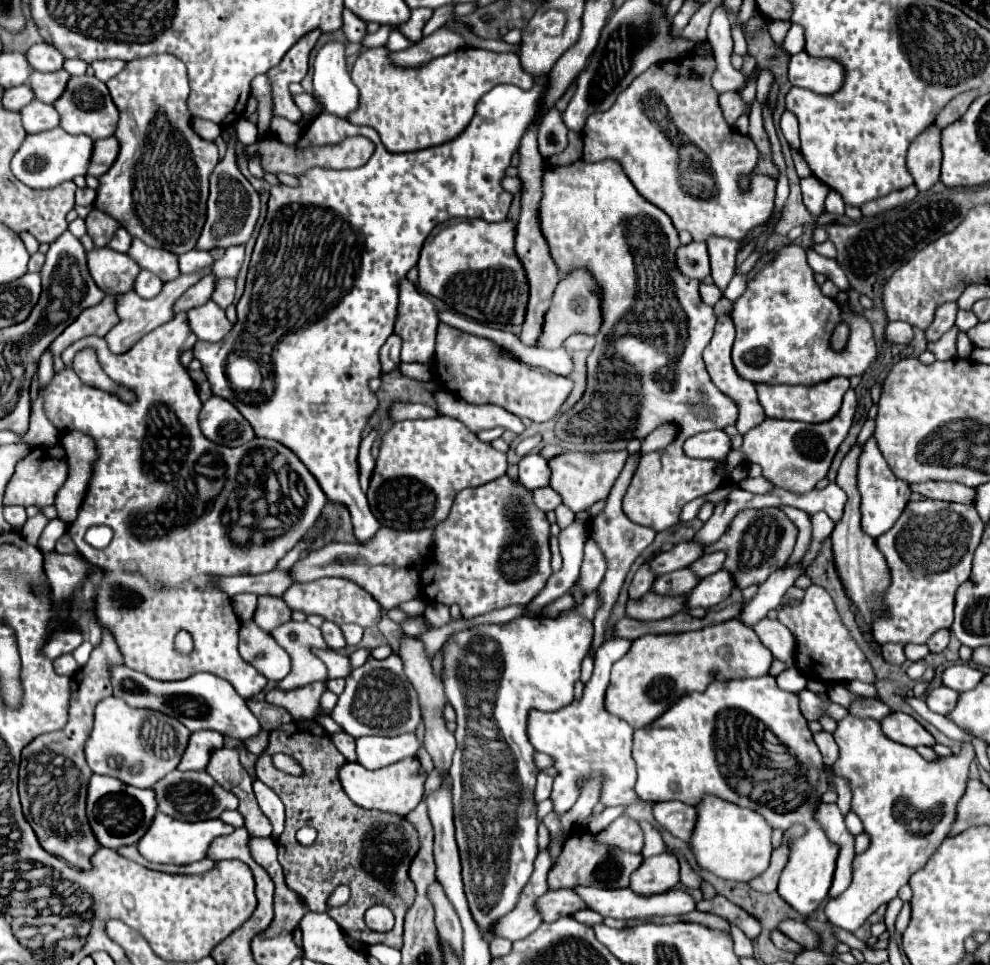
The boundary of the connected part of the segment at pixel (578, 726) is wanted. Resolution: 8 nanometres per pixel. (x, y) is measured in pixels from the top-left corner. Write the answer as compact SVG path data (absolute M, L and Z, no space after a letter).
M614 638L604 642L594 658L594 674L590 682L584 686L584 696L580 702L572 702L570 706L564 706L558 712L538 712L534 710L530 714L530 726L528 726L528 738L532 746L538 752L544 752L554 758L554 766L558 768L558 776L554 778L554 812L564 814L568 808L574 806L578 798L576 782L580 776L590 772L602 772L604 774L604 788L600 802L604 806L630 806L636 804L638 798L634 794L636 784L636 764L632 758L632 728L626 720L614 718L604 706L604 694L610 680L610 668L616 660L620 660L632 646L632 640L626 638Z

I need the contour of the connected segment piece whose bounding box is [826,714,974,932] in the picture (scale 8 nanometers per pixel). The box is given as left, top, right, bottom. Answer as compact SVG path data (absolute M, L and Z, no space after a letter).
M852 714L838 722L834 740L840 746L834 774L852 782L852 810L860 816L864 832L870 834L872 840L870 848L854 858L852 884L826 904L828 920L842 930L854 932L878 906L896 898L898 890L908 884L910 876L926 864L948 836L954 824L956 804L966 790L974 746L962 742L960 754L926 762L914 748L886 738L878 720Z

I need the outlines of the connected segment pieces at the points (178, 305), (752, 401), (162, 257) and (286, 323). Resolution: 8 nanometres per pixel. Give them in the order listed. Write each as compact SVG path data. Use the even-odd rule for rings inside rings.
M210 274L210 276L202 278L200 282L196 282L190 290L186 290L182 294L182 298L178 298L178 302L174 302L174 312L176 314L178 312L188 312L188 310L192 310L196 306L206 304L210 300L212 292L214 292L214 280L216 280L216 276Z
M718 316L718 322L716 322L716 328L714 328L714 336L710 340L710 344L706 346L704 350L704 362L706 362L706 370L712 378L712 382L724 392L728 394L732 400L738 402L738 408L742 408L742 420L736 422L736 428L738 432L744 436L748 430L752 430L754 426L762 424L764 422L764 410L756 398L756 388L754 384L746 382L744 378L740 378L732 366L732 360L730 360L730 350L732 350L732 342L734 342L734 324L732 324L732 318L730 316Z
M140 238L132 240L132 246L128 250L128 254L146 270L154 272L156 276L160 276L164 282L178 278L180 270L178 270L178 258L174 254L170 254L168 250L154 250L152 246L146 246Z
M538 78L528 92L516 86L496 86L480 98L472 122L458 138L442 146L406 154L388 152L376 130L368 126L354 126L326 112L316 116L306 126L298 142L300 148L340 142L360 134L376 144L376 152L356 170L312 168L298 178L298 188L274 186L270 190L268 214L252 252L244 294L236 304L238 322L222 342L198 340L192 348L194 358L200 360L202 372L208 376L212 392L232 402L250 422L256 436L284 442L286 448L294 450L300 462L314 474L328 500L348 508L358 542L370 540L380 528L358 484L358 446L370 416L378 408L378 398L368 382L380 376L378 350L394 332L398 318L398 282L416 266L420 248L436 224L454 216L482 218L486 222L500 222L508 216L512 194L502 190L500 180L510 166L512 154L520 146L522 134L538 114L544 86L546 78ZM232 350L248 350L248 356L262 368L264 386L268 384L270 388L272 384L272 390L262 390L260 400L238 398L230 388L224 366Z

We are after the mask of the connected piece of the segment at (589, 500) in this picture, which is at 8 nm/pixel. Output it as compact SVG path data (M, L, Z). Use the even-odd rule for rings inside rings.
M626 450L622 452L564 452L550 460L550 468L552 468L550 486L562 496L562 502L574 514L584 512L590 506L594 506L594 502L606 500L618 474L622 472L622 466L626 464L626 458L628 458Z

